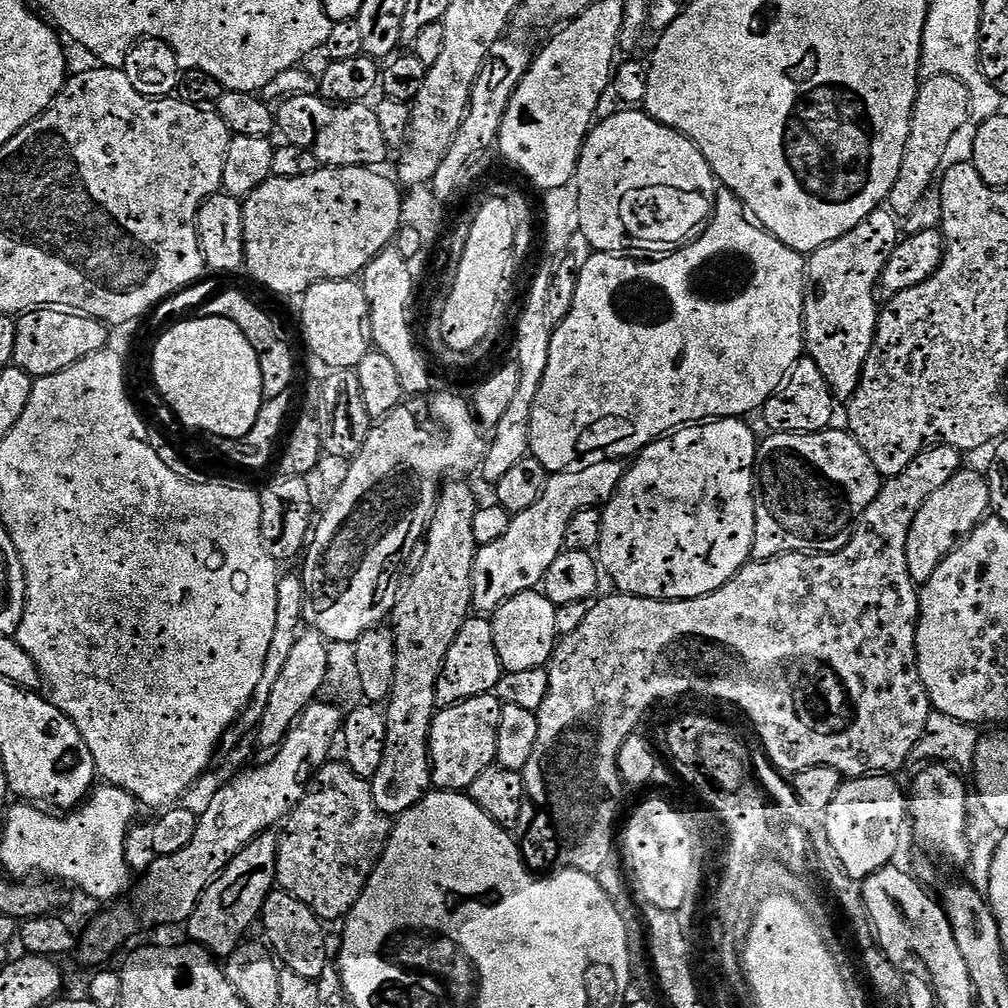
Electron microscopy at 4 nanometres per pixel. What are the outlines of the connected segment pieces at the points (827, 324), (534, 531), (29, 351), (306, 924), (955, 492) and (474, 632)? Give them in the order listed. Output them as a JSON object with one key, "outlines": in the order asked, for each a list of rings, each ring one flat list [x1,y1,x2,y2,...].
{"outlines":[[[888,210,874,211,874,212,871,213,871,215,869,215,867,217,867,219,863,220,863,222,861,222,854,230,852,230,850,232,850,234,846,234,842,238,838,238,834,242,830,242,825,248,820,248,818,251,811,253,811,255,809,255,807,257,807,260,806,260,806,280,807,280,807,283,810,285,810,291,807,293,806,299,804,301,804,347,806,349,807,355,818,366,818,370,822,370,822,378,826,378,826,382,830,386,830,390,832,391,832,395,833,395,833,397,835,397,835,399,837,401,840,401,840,400,844,400,843,402,851,401,852,396,856,393,857,390,859,390,859,388,860,388,860,378,861,378,861,376,864,375,864,364,865,364,865,362,868,361,868,356,872,353,872,349,875,348,875,346,876,346,876,325,878,323,878,304,877,304,877,308,876,308,876,288,877,288,877,292,878,292,878,285,881,283,882,277,884,275,884,268,888,264,889,258,892,257,892,251,894,249,896,249,896,245,899,244,901,239,902,239,902,233,900,233,900,228,896,224,899,224,897,217,893,216,891,211,888,211]],[[607,463,600,464,600,468,588,468,588,472,578,469,572,476,549,475,538,502,534,502,530,510,515,513,502,538,477,547,472,567,472,608,480,614,491,614,510,598,543,585,546,570,550,570,565,551,566,530,573,527,575,516,583,508,611,500,625,471,623,463]],[[55,306,38,308,23,313,16,320,12,358,15,367,29,374,61,372,90,354,105,351,109,347,108,332,106,325,101,320,95,320,93,316,61,310]],[[273,890,264,898,259,923,264,924,267,947,287,971,307,980,321,979,320,975,328,968,328,944,324,941,325,925,310,906,298,902,298,898,288,892]],[[968,470,959,472,950,482,946,482,946,486,942,486,942,490,934,490,934,494,926,498,910,526,906,542,908,573,916,585,923,586,957,544,980,525,981,520,989,515,991,503,987,479,981,473,979,476]],[[480,614,473,615,464,621,462,630,458,630,454,642,448,648,436,683,437,709,448,708,451,704,457,704,475,696,489,695,495,689,496,683,500,681,501,675,498,650,494,646,492,621]]]}

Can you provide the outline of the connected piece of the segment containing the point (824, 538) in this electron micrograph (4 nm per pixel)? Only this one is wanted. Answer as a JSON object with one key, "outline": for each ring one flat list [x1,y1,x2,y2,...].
{"outline":[[836,431,811,432,805,436,778,432,769,435,769,440,759,441,754,469,754,480,758,485,756,537,752,543,752,556,757,561,773,560,775,556,785,556,787,552,823,554,845,548,856,521,870,502,878,498,882,477,874,462,870,462,866,450,862,450,851,432]]}

